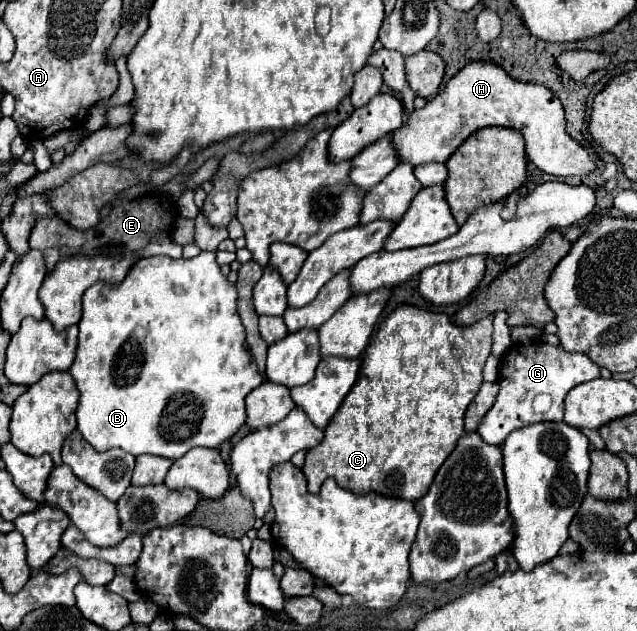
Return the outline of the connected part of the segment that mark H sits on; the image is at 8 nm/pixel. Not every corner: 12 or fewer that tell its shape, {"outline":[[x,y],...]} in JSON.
{"outline":[[465,65],[393,133],[399,163],[445,163],[511,127],[541,171],[595,171],[561,101],[499,65]]}

